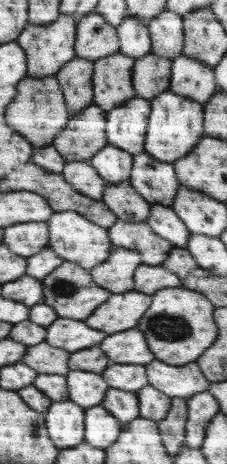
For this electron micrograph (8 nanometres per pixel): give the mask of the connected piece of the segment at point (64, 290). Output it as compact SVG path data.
M64 261L42 279L43 304L51 306L59 318L85 320L109 298L109 292L95 286L93 280L90 269Z

